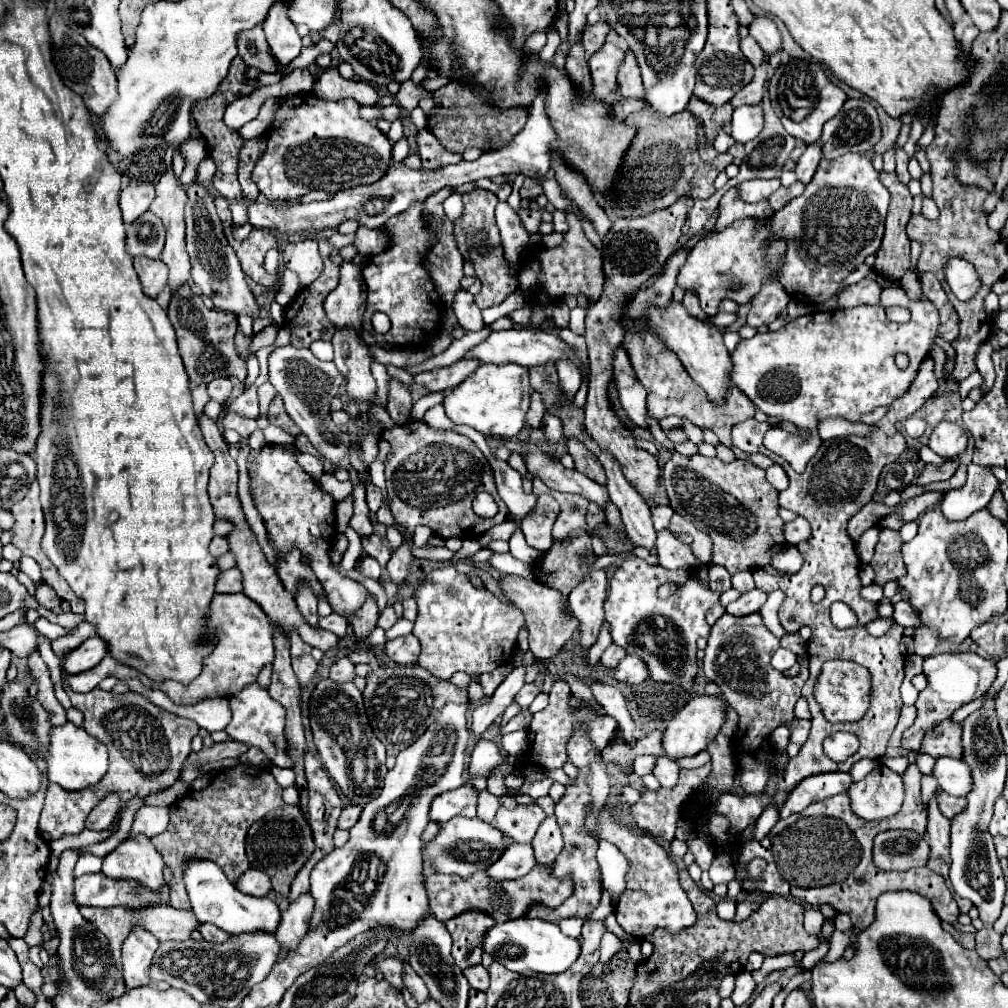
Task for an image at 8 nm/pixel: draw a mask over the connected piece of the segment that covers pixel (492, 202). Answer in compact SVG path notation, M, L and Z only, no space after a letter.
M475 189L473 193L463 195L463 203L465 203L465 213L455 223L457 245L463 257L475 263L475 273L483 285L481 291L475 295L475 303L479 309L487 309L487 307L499 305L505 297L509 297L517 289L517 277L509 275L509 267L503 257L501 237L499 237L499 229L495 223L495 205L497 205L495 193L485 191L485 189Z

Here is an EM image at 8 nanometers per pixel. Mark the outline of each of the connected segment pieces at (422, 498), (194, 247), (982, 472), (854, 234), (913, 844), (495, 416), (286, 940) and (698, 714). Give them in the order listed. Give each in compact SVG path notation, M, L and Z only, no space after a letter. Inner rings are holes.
M411 421L409 425L385 429L379 437L379 459L385 459L387 499L389 499L393 519L399 527L403 527L407 531L407 537L413 535L417 525L425 525L425 527L433 529L435 535L439 535L441 539L449 539L449 537L479 539L493 525L499 525L499 523L505 521L505 519L497 519L497 515L501 517L507 509L505 509L505 503L501 501L501 497L497 495L495 481L493 481L493 471L491 471L491 465L489 465L487 457L477 449L477 445L471 439L467 439L467 437L455 433L455 431L433 429L433 427L425 425L423 421ZM391 449L395 451L395 455L393 455L393 459L387 459L387 453ZM479 491L491 493L493 499L497 501L499 513L495 517L487 519L487 517L475 515L471 503L473 503L473 499Z
M193 185L187 189L189 203L185 207L185 223L187 223L187 253L191 259L191 277L197 287L201 287L201 293L211 297L217 309L229 311L235 315L245 315L255 319L261 319L261 307L257 305L255 295L251 293L245 273L241 269L241 263L233 251L233 247L227 243L221 219L215 211L213 197L207 187Z
M971 463L967 467L967 483L961 489L947 491L947 497L941 501L941 513L949 521L967 519L975 511L987 507L997 487L999 481L991 467L979 467Z
M845 153L833 161L823 159L805 187L805 193L791 199L783 209L771 215L771 231L787 243L783 261L779 263L781 273L777 273L783 289L803 303L825 303L835 297L839 285L845 277L855 271L867 255L875 253L881 245L885 215L889 207L889 191L881 185L879 173L871 165L871 153Z
M883 831L875 837L873 863L883 871L923 867L929 859L927 841L913 831Z
M483 363L459 387L455 387L443 401L447 417L457 425L469 425L483 435L499 435L505 439L517 437L525 425L525 415L531 401L529 369L517 363Z
M305 893L305 897L299 897L295 903L289 905L289 909L281 915L281 925L275 933L275 939L279 941L281 949L295 951L309 933L309 919L313 913L313 897Z
M697 695L693 697L667 725L665 733L663 733L663 747L665 753L673 759L677 757L687 757L687 755L695 755L699 751L703 751L707 747L707 743L719 733L721 725L727 719L727 711L725 711L727 703L723 701L721 695Z

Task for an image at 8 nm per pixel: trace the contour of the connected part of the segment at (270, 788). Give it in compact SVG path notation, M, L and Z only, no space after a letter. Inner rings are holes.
M239 763L237 767L221 771L221 775L215 775L209 789L189 791L183 799L171 805L169 827L161 835L153 837L153 845L163 855L165 865L169 865L175 873L173 883L169 883L173 907L191 907L189 897L185 893L185 883L179 875L183 859L211 859L225 871L231 883L237 881L239 873L245 873L249 869L249 861L245 857L247 829L251 827L251 823L263 819L269 811L275 811L285 805L281 793L283 789L277 785L271 771L257 765Z

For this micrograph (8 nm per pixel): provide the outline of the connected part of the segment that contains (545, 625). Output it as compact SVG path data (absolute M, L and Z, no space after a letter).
M505 575L501 579L501 589L523 611L525 623L527 623L529 635L531 635L529 649L533 651L533 655L537 659L555 657L555 653L561 649L561 645L571 641L579 623L577 623L575 615L565 613L565 609L563 609L565 597L557 589L551 589L551 587L539 583L539 581L529 581L529 579L523 579L523 577L517 577L517 575Z

